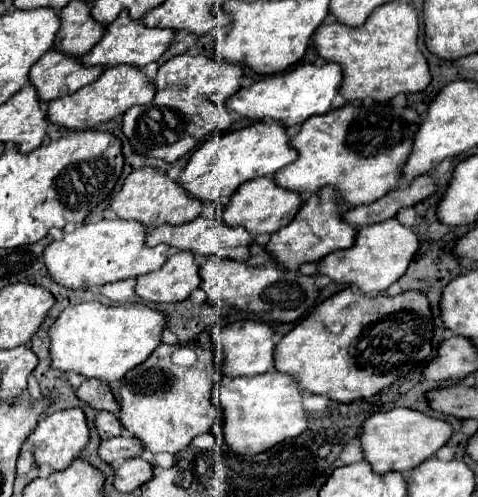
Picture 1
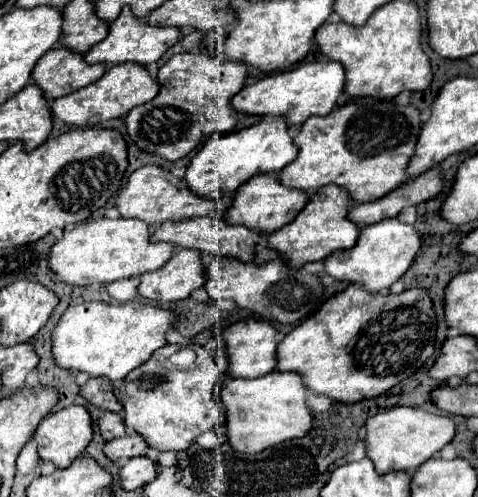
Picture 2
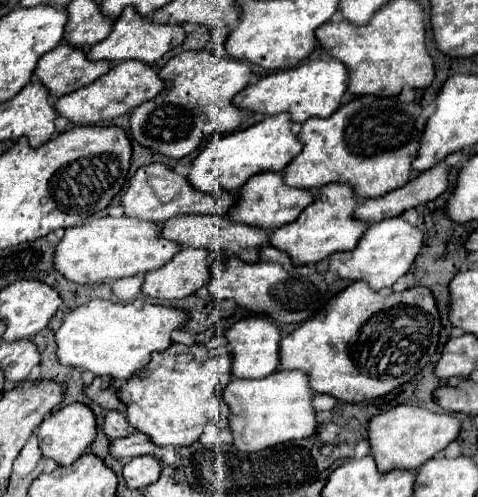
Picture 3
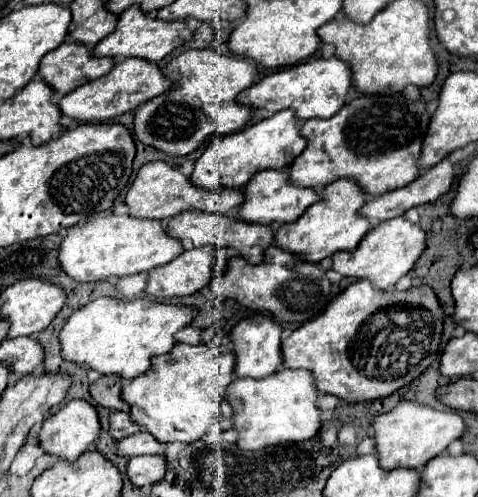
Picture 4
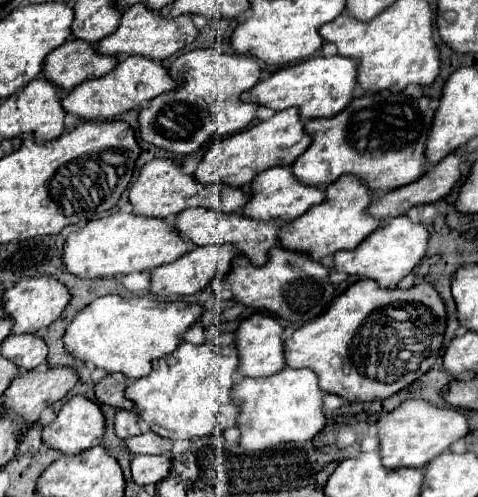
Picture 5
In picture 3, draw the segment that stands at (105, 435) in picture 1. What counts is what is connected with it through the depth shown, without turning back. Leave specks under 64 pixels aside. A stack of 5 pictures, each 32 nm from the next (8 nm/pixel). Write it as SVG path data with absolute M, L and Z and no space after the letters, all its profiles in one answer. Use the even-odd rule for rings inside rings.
M108 412L106 414L106 424L104 424L104 432L108 438L124 438L128 436L130 432L136 432L136 428L132 428L126 420L124 414L120 412Z

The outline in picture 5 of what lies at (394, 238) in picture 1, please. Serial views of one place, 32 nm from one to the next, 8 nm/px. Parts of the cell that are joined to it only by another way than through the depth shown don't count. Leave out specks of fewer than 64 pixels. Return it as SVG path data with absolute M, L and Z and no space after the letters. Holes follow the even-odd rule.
M408 216L392 218L380 232L374 232L354 250L340 250L334 254L334 268L338 272L346 272L360 278L376 280L382 288L396 286L404 276L408 276L414 266L426 256L430 232L424 224L414 224Z

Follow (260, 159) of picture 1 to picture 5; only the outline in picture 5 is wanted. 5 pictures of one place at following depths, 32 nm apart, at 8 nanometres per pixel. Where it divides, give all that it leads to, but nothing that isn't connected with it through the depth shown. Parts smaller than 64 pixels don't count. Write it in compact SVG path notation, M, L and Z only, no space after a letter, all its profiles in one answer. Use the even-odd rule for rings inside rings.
M286 108L276 112L270 120L264 120L244 132L232 134L228 138L216 140L210 150L204 154L202 162L198 164L194 178L202 184L232 184L232 186L244 186L250 184L256 174L272 168L272 166L292 166L296 158L312 144L310 134L304 130L300 110L298 108Z

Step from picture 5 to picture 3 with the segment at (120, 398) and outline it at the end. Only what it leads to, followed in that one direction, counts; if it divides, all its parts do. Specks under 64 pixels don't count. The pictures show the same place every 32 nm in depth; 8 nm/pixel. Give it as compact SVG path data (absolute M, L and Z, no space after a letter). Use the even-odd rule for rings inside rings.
M98 376L88 388L86 394L100 404L106 410L118 410L118 412L126 412L126 404L118 398L118 388L116 388L116 380L112 376Z

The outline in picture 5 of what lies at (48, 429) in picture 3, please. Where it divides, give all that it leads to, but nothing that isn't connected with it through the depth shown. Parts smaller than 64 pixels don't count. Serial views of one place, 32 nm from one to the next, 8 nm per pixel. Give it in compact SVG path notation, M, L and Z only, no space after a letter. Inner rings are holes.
M72 396L66 400L52 424L44 426L44 442L62 454L76 454L84 448L100 444L106 432L106 416L98 402L86 396Z

